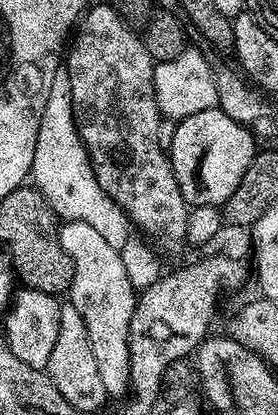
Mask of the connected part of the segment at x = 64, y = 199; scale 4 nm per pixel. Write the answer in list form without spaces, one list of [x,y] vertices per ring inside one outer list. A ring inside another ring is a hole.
[[[62,69],[53,78],[44,113],[41,114],[30,177],[42,196],[49,201],[54,214],[61,220],[84,221],[85,224],[91,225],[96,233],[100,233],[100,237],[104,238],[108,245],[121,250],[124,269],[128,269],[128,281],[132,281],[135,289],[144,289],[152,285],[163,274],[164,266],[162,267],[157,255],[159,252],[148,245],[145,238],[128,240],[129,219],[118,203],[108,198],[100,189],[99,182],[96,181],[90,155],[75,125],[74,110],[71,108],[71,83]]]

